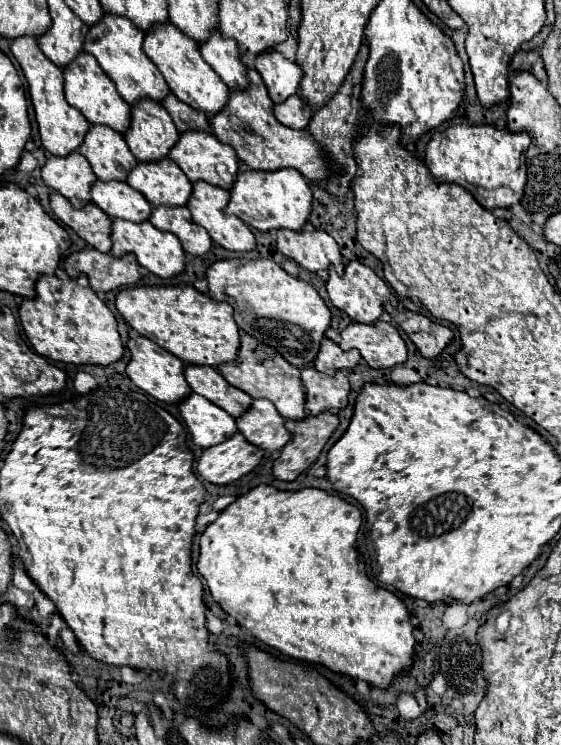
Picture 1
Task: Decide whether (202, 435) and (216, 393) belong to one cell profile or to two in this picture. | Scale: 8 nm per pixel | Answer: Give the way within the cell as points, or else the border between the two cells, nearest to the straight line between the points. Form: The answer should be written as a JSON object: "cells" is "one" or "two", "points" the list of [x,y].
{"cells":"two","points":[[192,392],[205,397],[205,399],[214,403],[217,407],[224,409],[236,420]]}

